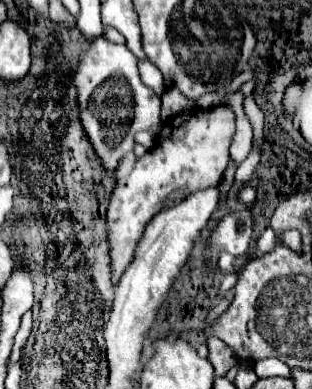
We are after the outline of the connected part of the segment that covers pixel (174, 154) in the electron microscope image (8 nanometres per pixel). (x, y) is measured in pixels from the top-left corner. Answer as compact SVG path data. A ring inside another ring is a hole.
M227 105L177 115L163 125L157 145L135 163L131 175L117 181L107 209L107 239L113 259L113 285L119 283L125 267L131 263L137 241L155 213L177 205L193 191L217 185L221 181L223 171L229 165L229 145L233 135L235 113Z

